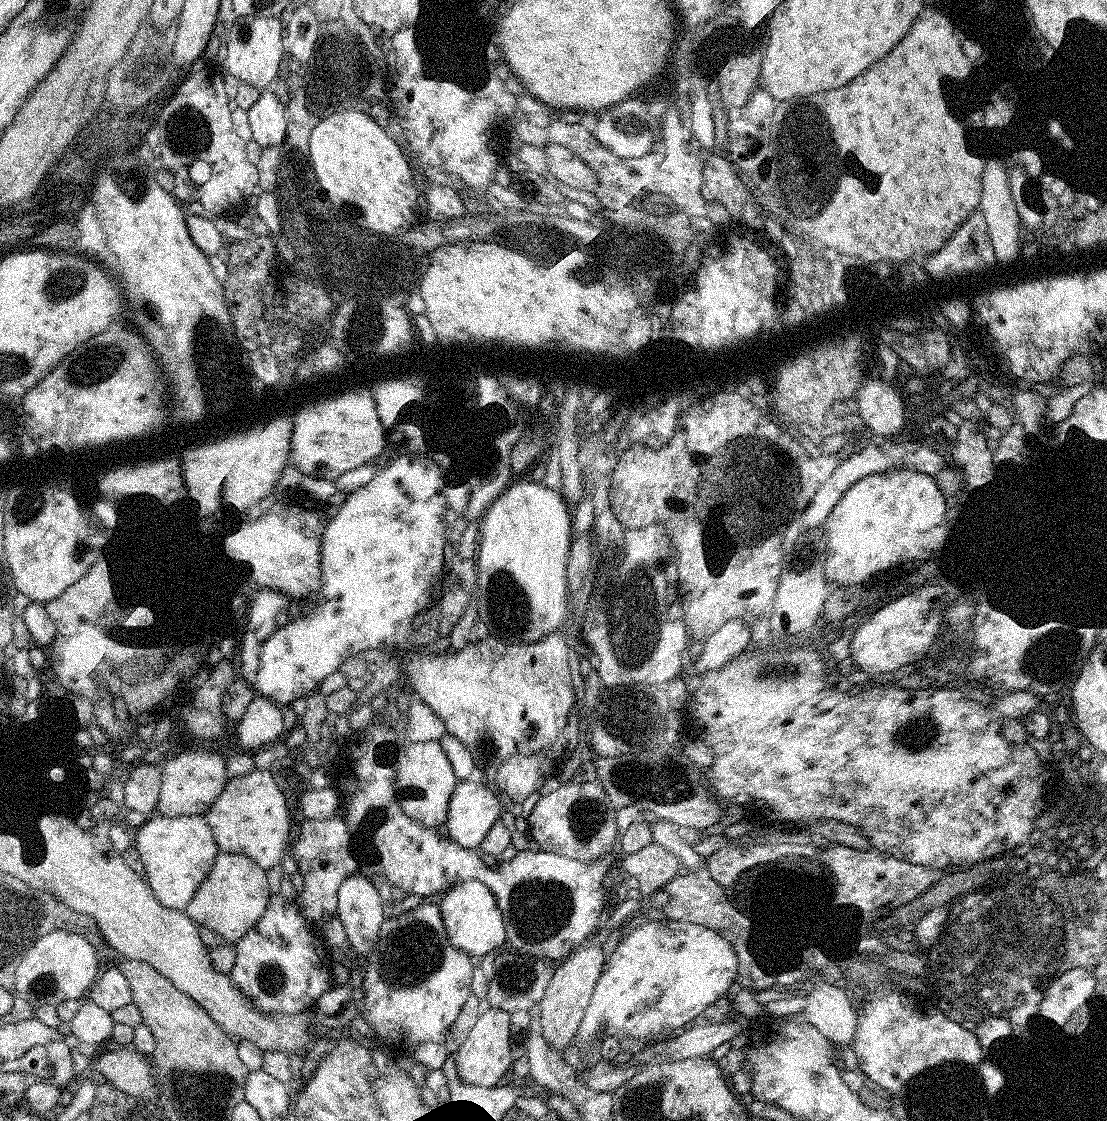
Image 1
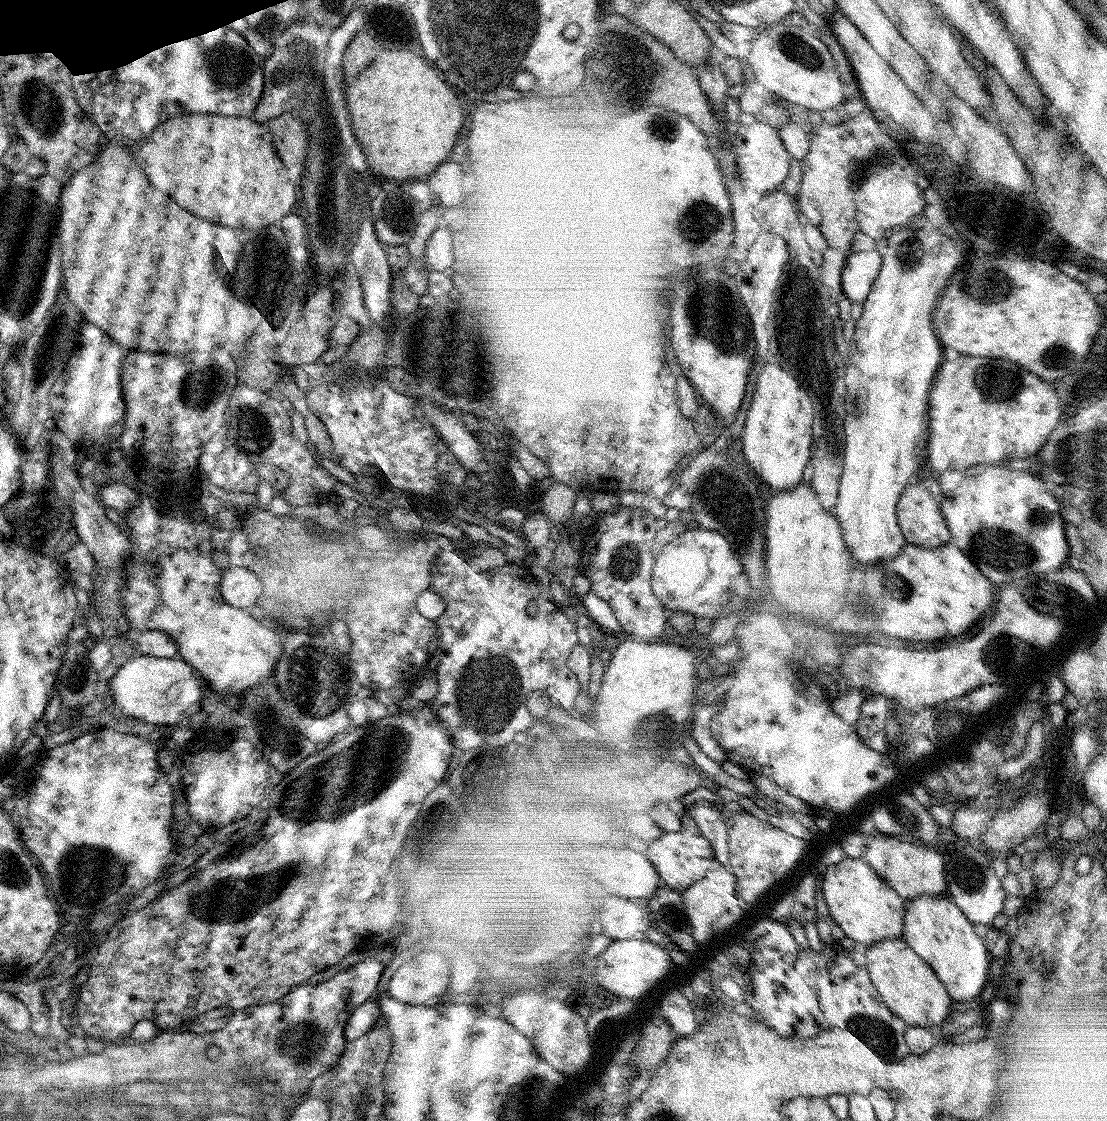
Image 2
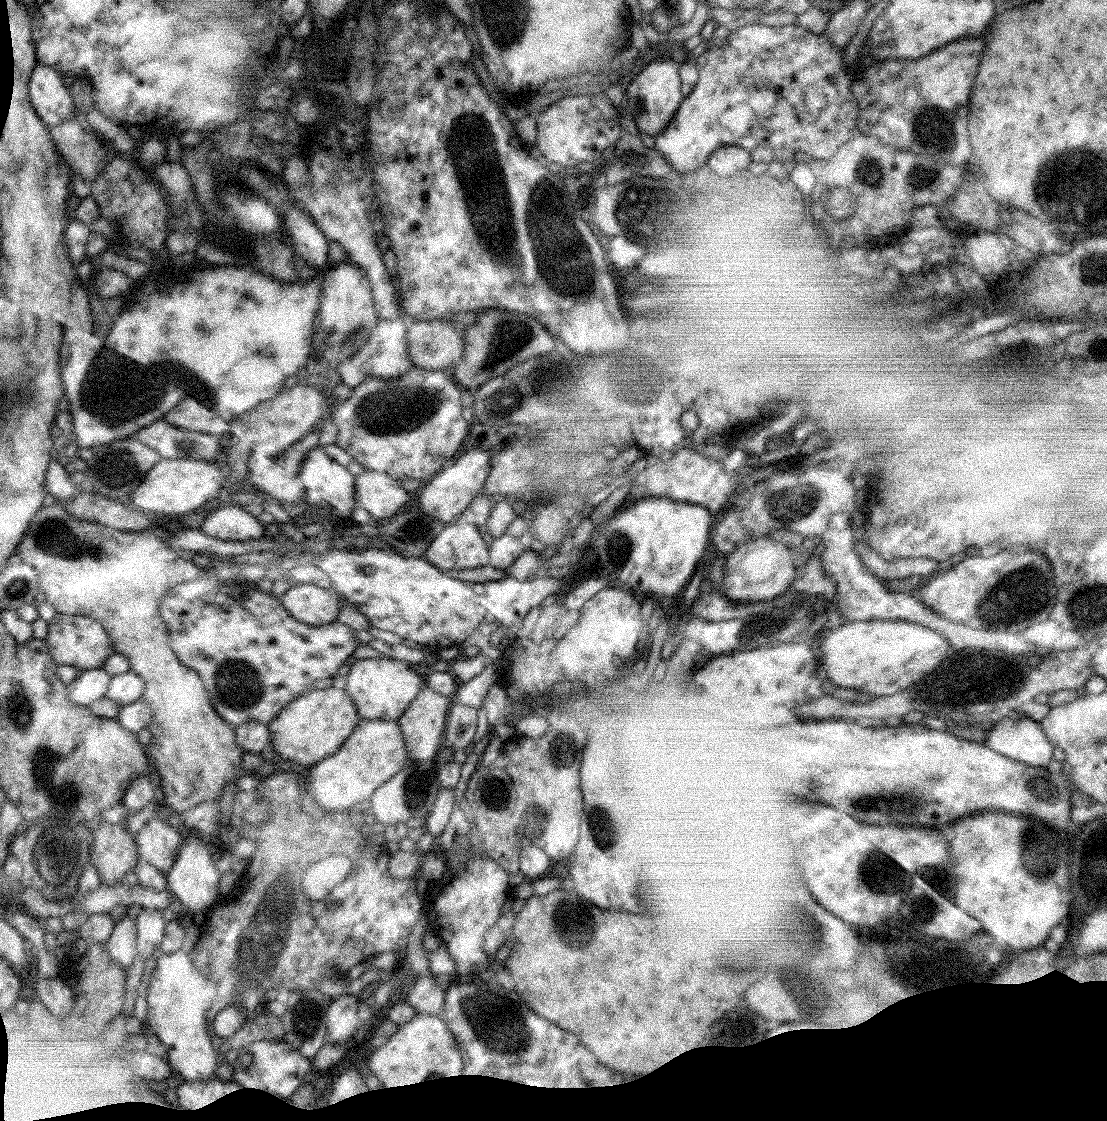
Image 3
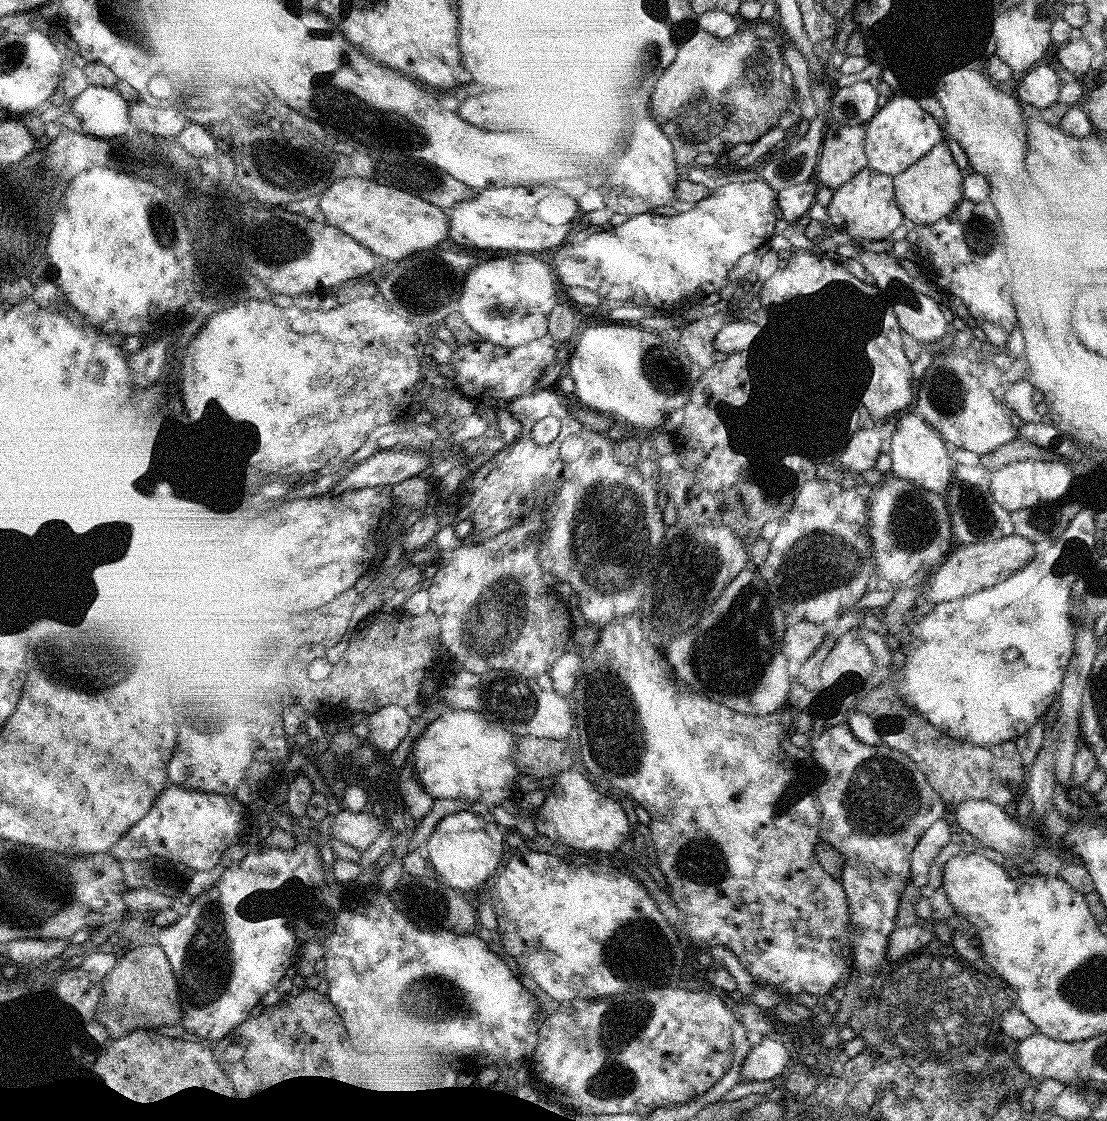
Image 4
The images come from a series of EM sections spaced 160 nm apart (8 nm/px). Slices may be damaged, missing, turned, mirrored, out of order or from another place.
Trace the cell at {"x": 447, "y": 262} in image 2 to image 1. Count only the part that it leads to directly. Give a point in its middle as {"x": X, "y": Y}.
{"x": 571, "y": 171}

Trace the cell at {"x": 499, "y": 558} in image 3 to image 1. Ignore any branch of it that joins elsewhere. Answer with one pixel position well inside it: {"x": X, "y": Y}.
{"x": 420, "y": 724}

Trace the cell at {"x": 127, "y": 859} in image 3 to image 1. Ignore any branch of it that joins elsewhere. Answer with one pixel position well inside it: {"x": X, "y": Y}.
{"x": 128, "y": 1070}

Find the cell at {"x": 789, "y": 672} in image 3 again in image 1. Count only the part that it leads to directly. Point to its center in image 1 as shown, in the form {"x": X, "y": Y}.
{"x": 340, "y": 430}

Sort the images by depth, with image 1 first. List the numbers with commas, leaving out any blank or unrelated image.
1, 4, 2, 3

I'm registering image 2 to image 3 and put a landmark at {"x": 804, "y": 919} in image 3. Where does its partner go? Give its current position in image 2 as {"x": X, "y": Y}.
{"x": 1061, "y": 450}

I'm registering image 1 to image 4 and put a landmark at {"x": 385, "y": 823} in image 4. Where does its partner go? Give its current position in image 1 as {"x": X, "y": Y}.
{"x": 972, "y": 436}

